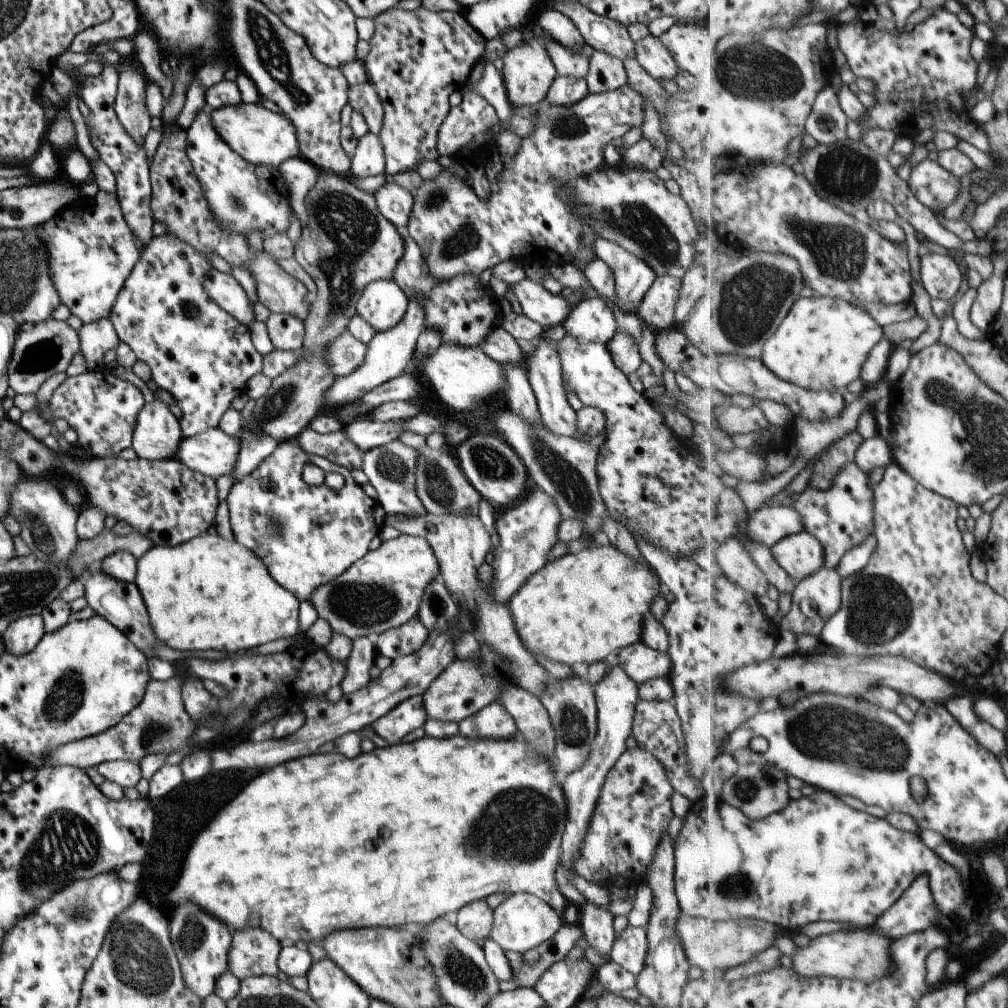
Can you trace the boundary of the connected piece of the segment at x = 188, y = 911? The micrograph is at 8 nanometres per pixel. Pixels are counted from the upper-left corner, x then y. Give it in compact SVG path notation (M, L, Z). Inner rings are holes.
M188 902L175 910L169 923L169 935L176 958L180 963L186 988L190 988L200 1000L214 994L216 981L222 974L229 971L228 953L232 933L222 922L218 922L218 918L206 914L200 906L194 906L192 902Z

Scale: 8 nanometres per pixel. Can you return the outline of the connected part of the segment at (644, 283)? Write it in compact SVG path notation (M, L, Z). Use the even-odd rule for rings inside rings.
M596 238L593 249L612 270L618 306L624 314L637 315L638 306L655 279L654 269L642 258L630 254L615 242L606 238Z

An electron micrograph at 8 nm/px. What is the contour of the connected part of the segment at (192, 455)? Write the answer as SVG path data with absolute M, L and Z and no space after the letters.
M220 427L210 428L192 438L183 438L175 459L190 470L213 479L232 474L241 440L222 432Z

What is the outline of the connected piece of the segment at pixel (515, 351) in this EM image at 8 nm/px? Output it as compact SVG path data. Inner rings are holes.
M502 326L490 332L479 347L486 356L500 364L520 364L526 358L516 339L510 336Z

